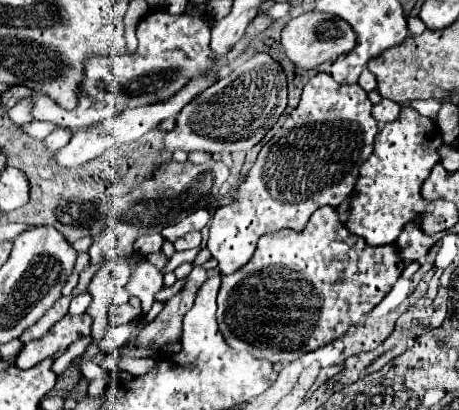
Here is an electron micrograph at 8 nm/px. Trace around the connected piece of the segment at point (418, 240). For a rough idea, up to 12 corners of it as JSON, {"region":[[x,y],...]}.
{"region":[[417,219],[403,227],[395,245],[403,261],[419,261],[443,233],[425,235]]}

